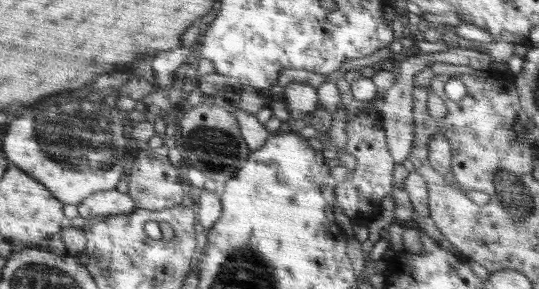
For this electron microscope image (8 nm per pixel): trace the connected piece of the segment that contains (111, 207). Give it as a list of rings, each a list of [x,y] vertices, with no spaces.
[[[116,188],[97,191],[83,199],[77,207],[81,217],[92,220],[109,215],[131,213],[136,208],[129,194],[121,193]]]

